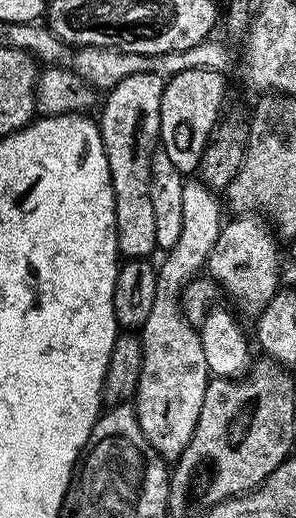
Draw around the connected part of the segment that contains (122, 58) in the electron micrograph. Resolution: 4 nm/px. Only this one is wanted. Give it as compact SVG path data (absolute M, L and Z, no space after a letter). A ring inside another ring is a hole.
M215 39L201 41L196 47L188 47L184 51L172 51L161 53L158 56L142 56L135 53L120 52L118 49L88 48L83 46L77 50L78 53L72 62L73 69L85 82L95 90L108 91L132 74L158 74L167 79L180 75L180 71L189 69L216 69L225 70L225 65L230 61L230 53ZM102 89L102 90L101 90Z

